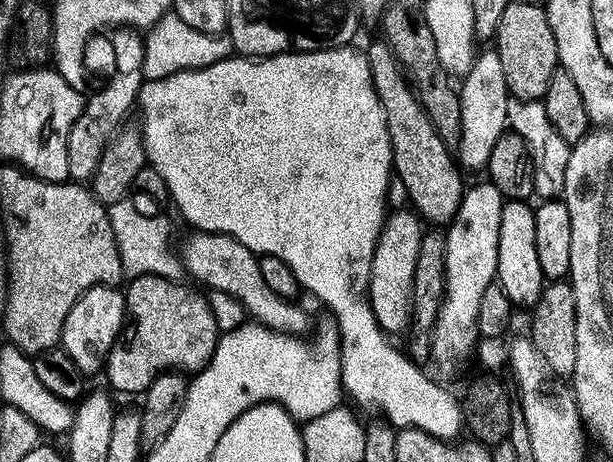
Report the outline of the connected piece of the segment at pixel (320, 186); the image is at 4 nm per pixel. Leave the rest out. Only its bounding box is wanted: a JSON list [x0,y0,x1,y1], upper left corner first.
[138,46,462,441]

